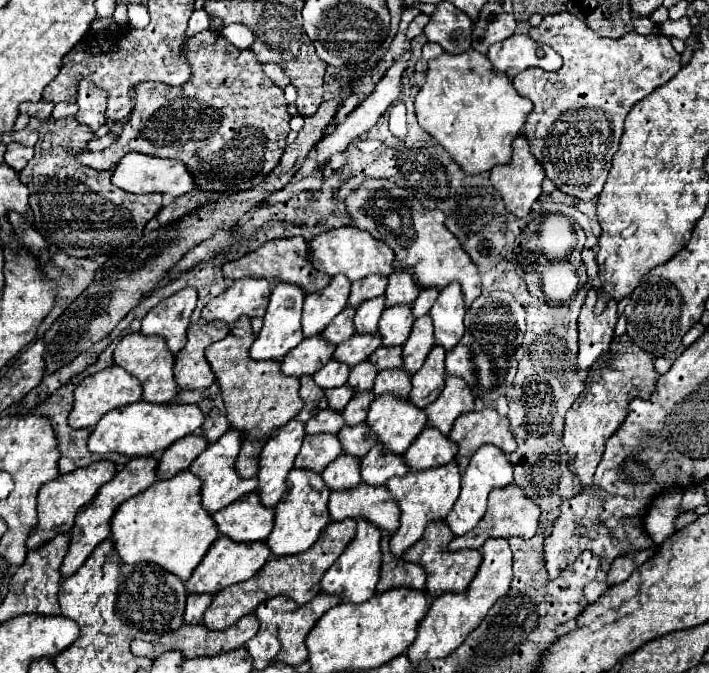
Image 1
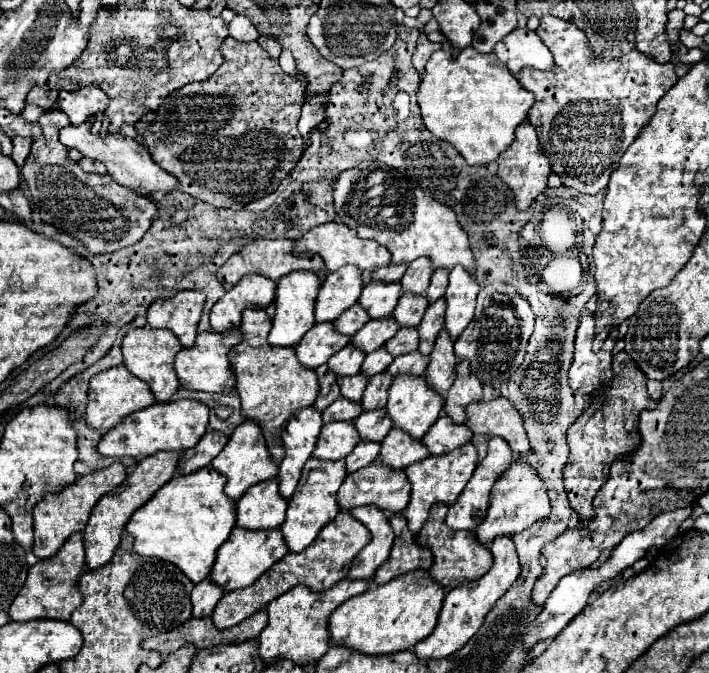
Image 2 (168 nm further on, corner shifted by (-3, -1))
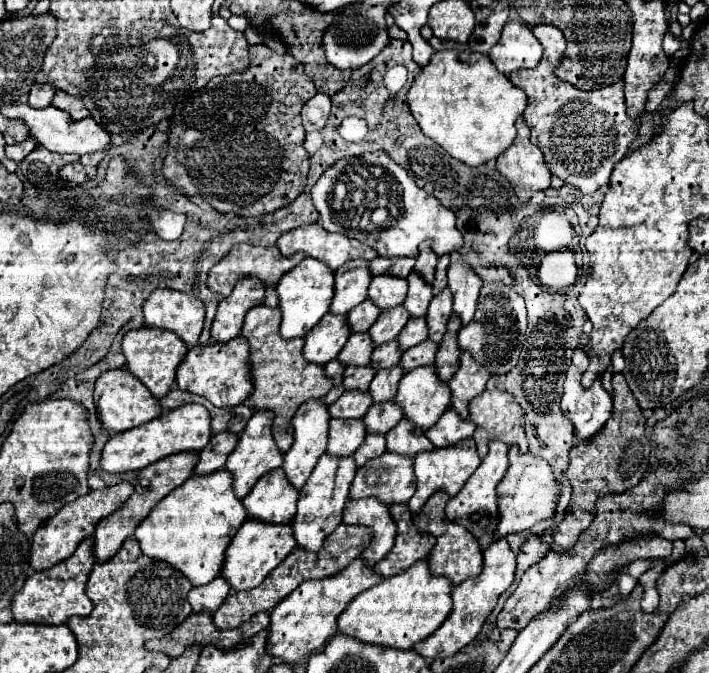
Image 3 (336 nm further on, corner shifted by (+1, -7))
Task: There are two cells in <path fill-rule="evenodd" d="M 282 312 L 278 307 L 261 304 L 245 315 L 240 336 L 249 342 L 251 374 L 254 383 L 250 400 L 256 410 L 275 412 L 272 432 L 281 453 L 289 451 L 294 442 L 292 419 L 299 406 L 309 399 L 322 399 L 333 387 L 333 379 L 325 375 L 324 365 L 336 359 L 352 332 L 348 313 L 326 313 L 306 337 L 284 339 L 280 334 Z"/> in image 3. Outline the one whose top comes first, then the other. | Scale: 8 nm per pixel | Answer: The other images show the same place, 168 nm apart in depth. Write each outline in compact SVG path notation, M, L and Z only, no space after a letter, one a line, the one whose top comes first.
M261 304L252 307L245 315L240 336L249 342L251 374L254 383L250 400L256 410L268 409L275 412L272 432L281 453L289 451L294 442L292 419L299 406L309 399L322 399L333 387L333 379L325 375L324 365L310 363L304 356L303 337L284 339L280 334L282 312L278 307Z
M326 313L317 326L304 337L304 356L310 363L325 365L336 359L352 332L348 313Z

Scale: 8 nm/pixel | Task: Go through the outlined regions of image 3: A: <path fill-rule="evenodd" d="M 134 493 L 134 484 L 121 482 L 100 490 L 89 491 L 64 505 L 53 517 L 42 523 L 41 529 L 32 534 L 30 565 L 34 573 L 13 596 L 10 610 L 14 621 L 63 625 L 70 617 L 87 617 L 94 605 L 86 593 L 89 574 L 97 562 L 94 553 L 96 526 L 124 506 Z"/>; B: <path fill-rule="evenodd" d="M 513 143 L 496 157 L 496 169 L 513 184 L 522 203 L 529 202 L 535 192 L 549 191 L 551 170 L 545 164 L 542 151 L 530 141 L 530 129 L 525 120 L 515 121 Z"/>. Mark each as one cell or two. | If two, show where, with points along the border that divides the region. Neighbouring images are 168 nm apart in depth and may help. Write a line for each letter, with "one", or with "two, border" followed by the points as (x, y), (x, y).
A: two, border (92, 537), (86, 538), (70, 557), (57, 565), (34, 572)
B: one

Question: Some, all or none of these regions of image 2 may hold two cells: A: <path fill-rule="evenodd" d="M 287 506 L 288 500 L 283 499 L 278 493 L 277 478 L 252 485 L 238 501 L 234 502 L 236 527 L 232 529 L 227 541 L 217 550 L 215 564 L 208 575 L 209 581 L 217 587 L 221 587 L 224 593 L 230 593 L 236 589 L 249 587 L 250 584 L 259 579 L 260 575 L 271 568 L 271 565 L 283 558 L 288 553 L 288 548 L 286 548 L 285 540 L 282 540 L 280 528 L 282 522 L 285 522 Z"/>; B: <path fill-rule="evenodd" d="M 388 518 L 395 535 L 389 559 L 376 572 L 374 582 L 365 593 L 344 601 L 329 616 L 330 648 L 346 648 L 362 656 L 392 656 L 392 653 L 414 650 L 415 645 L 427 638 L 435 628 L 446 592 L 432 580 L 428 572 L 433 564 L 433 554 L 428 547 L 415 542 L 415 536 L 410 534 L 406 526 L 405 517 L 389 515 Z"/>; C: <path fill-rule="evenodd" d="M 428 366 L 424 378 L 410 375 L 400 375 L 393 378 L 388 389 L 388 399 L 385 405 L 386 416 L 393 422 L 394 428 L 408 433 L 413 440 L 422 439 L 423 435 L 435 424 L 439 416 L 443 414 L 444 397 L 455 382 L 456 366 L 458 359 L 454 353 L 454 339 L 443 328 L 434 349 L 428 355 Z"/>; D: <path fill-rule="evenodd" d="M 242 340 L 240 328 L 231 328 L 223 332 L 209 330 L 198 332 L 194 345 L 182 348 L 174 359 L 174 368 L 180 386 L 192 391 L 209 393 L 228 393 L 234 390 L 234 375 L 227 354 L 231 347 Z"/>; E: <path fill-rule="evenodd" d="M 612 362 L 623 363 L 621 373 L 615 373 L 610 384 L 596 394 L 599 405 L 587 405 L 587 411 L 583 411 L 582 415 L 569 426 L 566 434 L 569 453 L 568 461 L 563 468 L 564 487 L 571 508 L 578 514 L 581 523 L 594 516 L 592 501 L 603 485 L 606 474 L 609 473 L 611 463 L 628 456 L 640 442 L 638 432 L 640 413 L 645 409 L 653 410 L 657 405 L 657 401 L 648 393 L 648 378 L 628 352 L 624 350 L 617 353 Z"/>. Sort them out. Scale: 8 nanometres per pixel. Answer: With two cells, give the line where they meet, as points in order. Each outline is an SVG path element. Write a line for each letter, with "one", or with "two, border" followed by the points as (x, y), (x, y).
A: two, border (236, 526), (247, 531), (269, 531), (272, 528), (279, 528)
B: two, border (427, 571), (416, 569), (396, 576), (383, 584), (373, 583)
C: two, border (424, 377), (424, 380), (443, 397)
D: one
E: one

